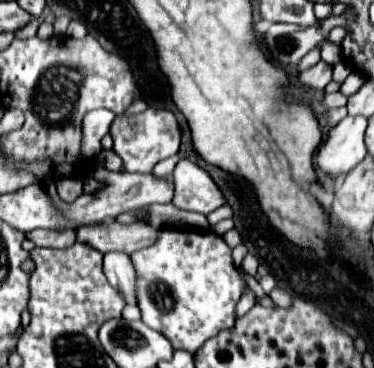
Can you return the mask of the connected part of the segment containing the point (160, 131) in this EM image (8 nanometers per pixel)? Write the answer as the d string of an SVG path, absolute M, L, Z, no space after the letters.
M147 108L145 112L133 116L125 114L117 116L111 124L109 134L113 136L113 150L123 158L125 172L139 172L139 174L151 173L159 160L177 154L181 144L181 130L175 114L159 108Z

